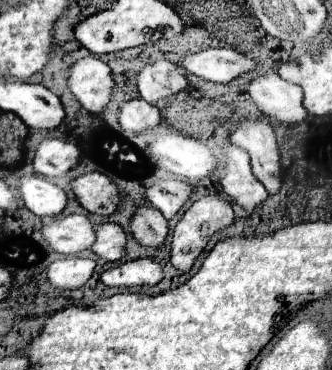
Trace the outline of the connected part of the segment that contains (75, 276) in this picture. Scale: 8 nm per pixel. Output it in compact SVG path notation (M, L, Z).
M60 259L54 261L48 269L48 281L58 289L78 289L82 287L94 273L96 261L94 259Z

